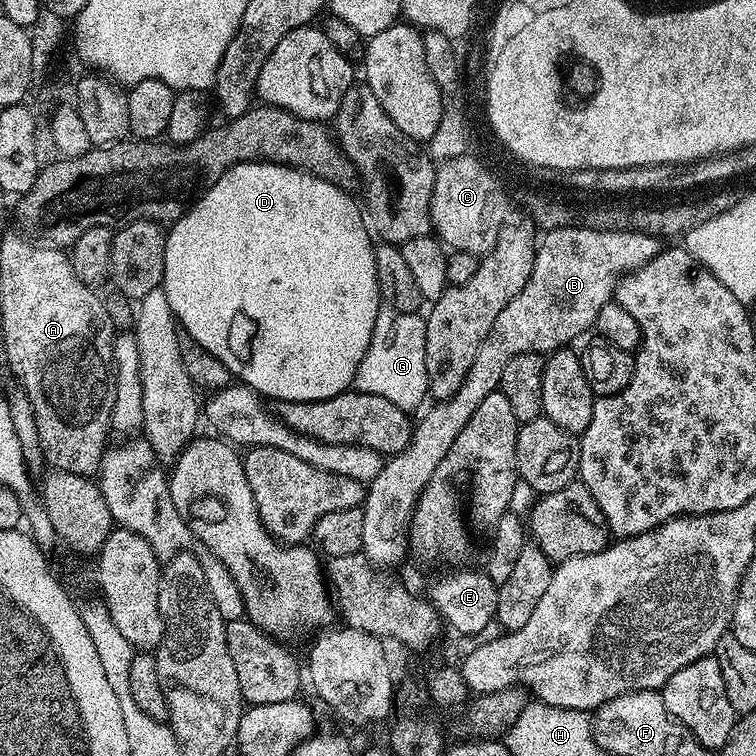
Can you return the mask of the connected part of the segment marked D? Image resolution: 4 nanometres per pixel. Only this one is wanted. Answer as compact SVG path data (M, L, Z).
M239 164L234 166L226 174L222 174L222 178L218 178L218 182L214 182L214 186L210 186L208 191L167 229L166 235L166 258L164 259L164 283L162 285L166 298L170 302L170 310L176 315L179 327L185 333L198 341L206 350L210 350L210 354L214 354L214 358L218 358L218 362L222 362L222 366L226 366L226 370L230 370L230 374L239 383L252 388L255 392L260 393L261 397L268 396L275 402L283 402L285 400L293 400L294 402L310 402L311 400L325 400L326 398L334 398L339 392L347 392L353 387L356 379L356 371L362 362L362 358L366 354L366 350L370 346L370 338L374 330L374 322L378 318L378 314L382 310L382 301L380 299L380 291L378 290L378 274L374 274L374 247L373 237L370 235L369 229L366 227L365 217L362 215L362 208L359 203L356 204L351 200L349 193L343 188L334 186L330 182L326 182L322 178L314 178L305 172L299 172L296 168L287 168L281 164Z

